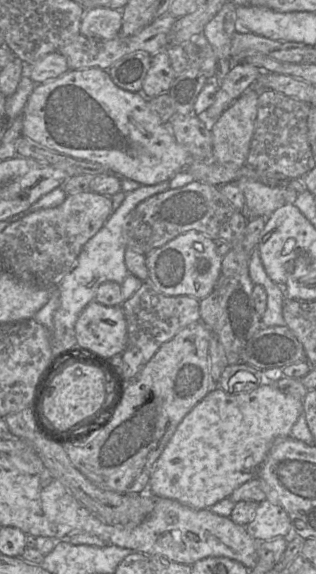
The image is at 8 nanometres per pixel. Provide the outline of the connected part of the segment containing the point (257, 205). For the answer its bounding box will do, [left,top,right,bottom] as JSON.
[232,178,286,219]

